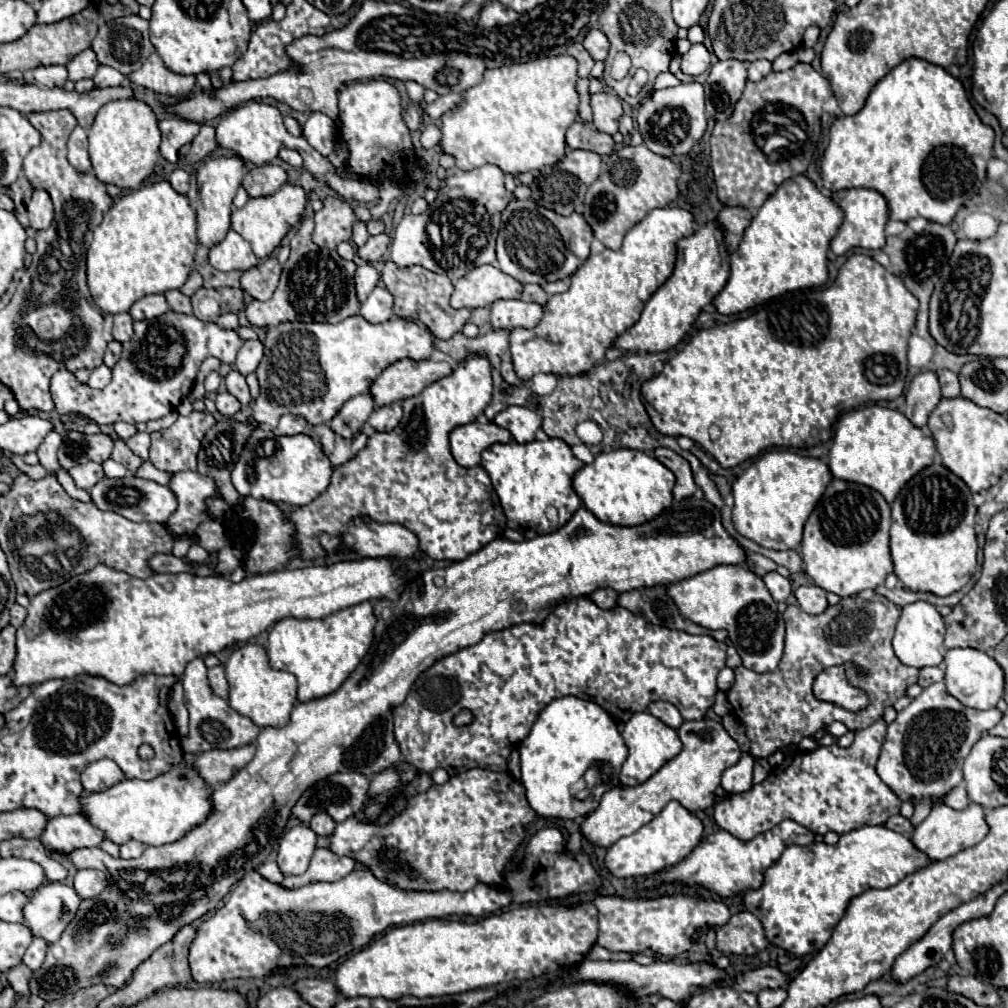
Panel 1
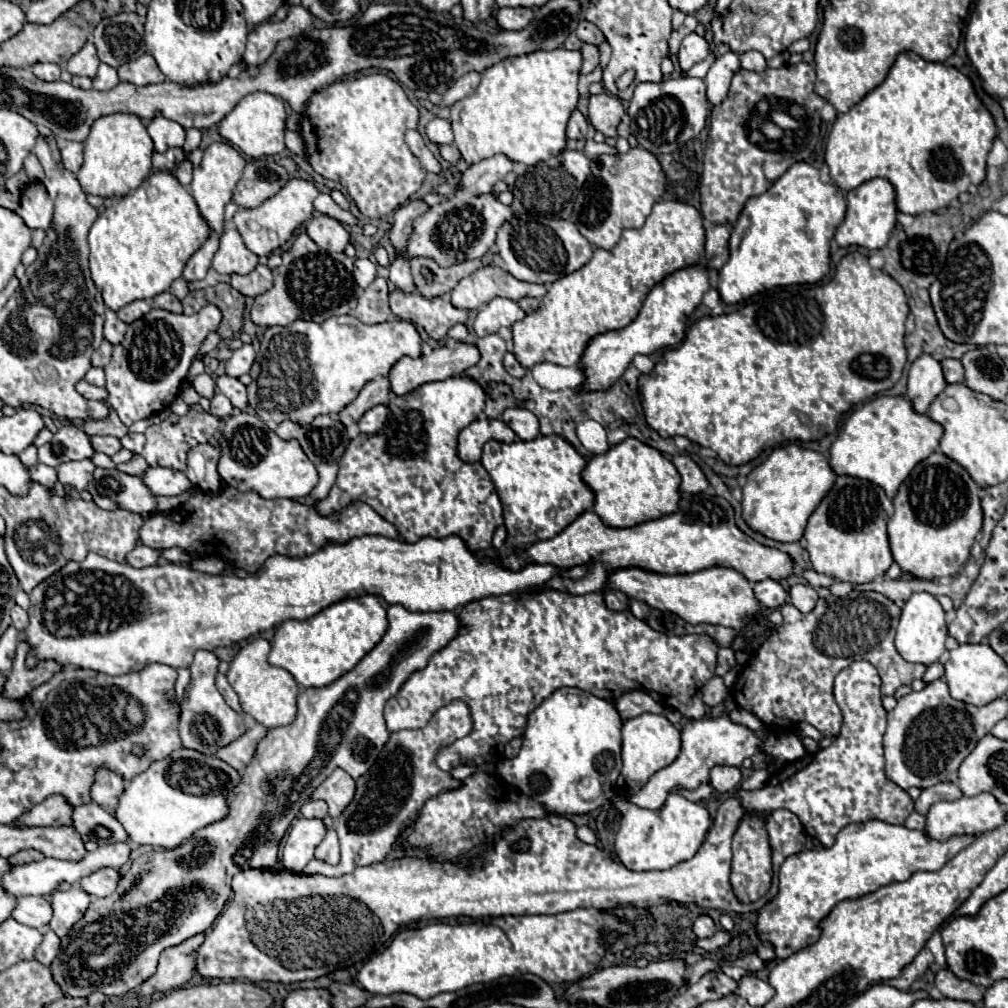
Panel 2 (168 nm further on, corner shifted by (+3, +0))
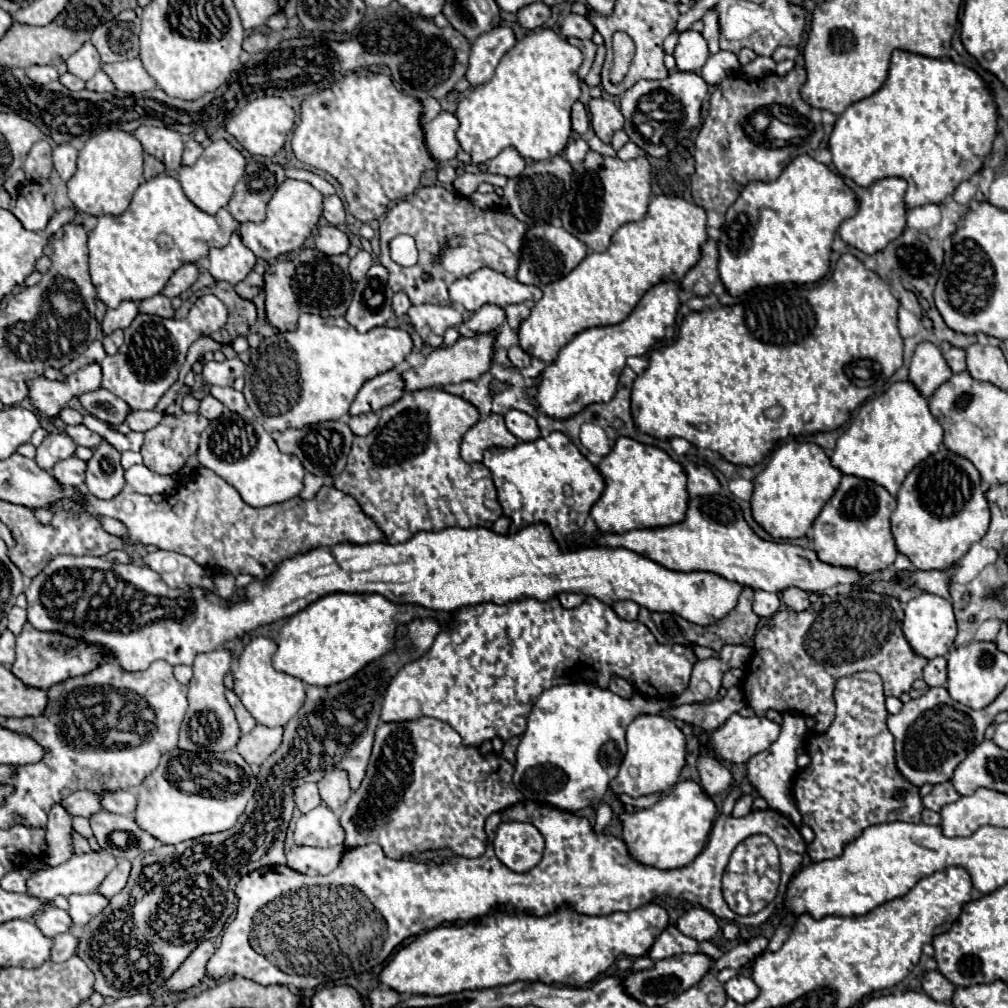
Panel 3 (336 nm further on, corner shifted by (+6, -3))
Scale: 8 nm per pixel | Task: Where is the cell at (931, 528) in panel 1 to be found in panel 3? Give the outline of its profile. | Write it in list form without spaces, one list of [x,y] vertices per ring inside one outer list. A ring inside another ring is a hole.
[[[944,445],[908,473],[898,491],[898,507],[890,523],[898,551],[910,557],[916,569],[948,569],[968,553],[972,543],[986,535],[990,509],[980,485],[978,469]]]

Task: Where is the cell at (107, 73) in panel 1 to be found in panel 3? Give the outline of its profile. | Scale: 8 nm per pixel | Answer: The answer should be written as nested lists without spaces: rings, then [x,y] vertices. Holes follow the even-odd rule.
[[[98,71],[98,73],[86,83],[86,89],[90,89],[90,91],[98,91],[98,93],[106,93],[106,91],[112,91],[114,85],[112,85],[110,77],[108,77],[104,71]]]

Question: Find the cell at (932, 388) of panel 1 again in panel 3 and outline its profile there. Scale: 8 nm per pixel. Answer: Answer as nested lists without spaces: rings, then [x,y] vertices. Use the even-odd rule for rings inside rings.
[[[930,341],[920,343],[910,363],[910,381],[916,381],[916,385],[920,385],[920,393],[930,397],[944,381],[948,381],[948,377],[952,377],[952,371],[942,357],[940,347]]]

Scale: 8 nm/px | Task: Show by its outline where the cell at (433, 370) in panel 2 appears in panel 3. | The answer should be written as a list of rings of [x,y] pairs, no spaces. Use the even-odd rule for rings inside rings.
[[[492,331],[476,335],[476,337],[460,337],[452,347],[434,349],[426,357],[424,365],[404,371],[402,377],[406,381],[406,389],[416,391],[416,389],[424,389],[424,387],[442,387],[448,383],[462,383],[466,379],[476,379],[490,369],[492,351],[494,351],[494,333]]]

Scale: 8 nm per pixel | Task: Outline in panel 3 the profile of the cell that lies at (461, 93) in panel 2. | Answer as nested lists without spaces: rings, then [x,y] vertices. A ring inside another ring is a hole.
[[[500,25],[496,29],[492,29],[490,33],[484,33],[484,37],[478,37],[472,43],[472,53],[470,53],[470,65],[468,65],[468,81],[470,85],[482,85],[484,81],[488,81],[494,71],[498,61],[502,59],[502,55],[516,45],[516,35],[512,27]]]

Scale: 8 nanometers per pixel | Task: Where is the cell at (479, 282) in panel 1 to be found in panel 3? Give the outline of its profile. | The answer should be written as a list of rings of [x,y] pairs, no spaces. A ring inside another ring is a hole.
[[[484,267],[454,281],[450,285],[450,297],[454,303],[464,305],[468,311],[476,311],[486,303],[506,307],[510,303],[534,301],[534,289]]]

